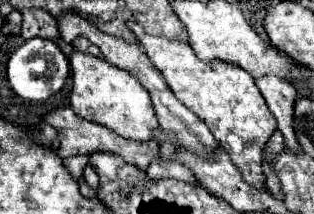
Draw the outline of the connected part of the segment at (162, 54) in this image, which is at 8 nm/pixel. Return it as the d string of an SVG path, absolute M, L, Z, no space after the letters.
M128 23L128 27L142 43L142 49L150 57L150 61L162 71L172 93L208 125L218 145L230 155L232 163L240 169L242 179L252 187L266 191L266 175L262 171L262 149L278 127L254 79L244 69L230 63L204 63L194 55L190 45L182 45L164 37L152 37L138 23Z

